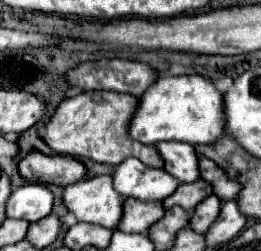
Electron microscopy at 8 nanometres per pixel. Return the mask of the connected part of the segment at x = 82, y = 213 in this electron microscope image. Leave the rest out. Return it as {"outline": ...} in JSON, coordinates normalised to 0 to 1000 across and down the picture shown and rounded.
{"outline":[[[360,701],[360,709],[330,709],[307,717],[276,741],[245,749],[245,813],[268,845],[291,853],[299,884],[352,884],[352,892],[383,892],[398,908],[452,908],[460,876],[467,876],[467,773],[452,773],[437,757],[437,725],[429,701]]]}

